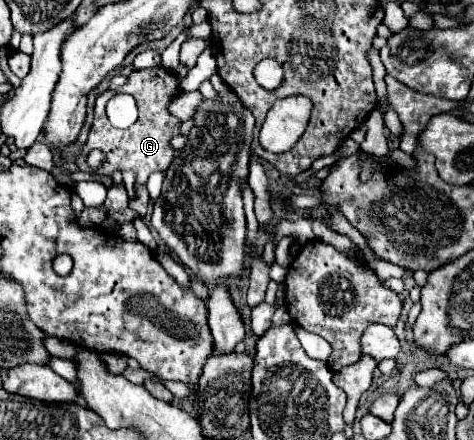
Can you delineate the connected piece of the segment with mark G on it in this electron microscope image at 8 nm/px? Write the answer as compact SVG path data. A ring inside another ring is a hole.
M146 68L146 70L134 70L126 84L118 88L118 92L126 92L132 94L138 102L138 120L134 126L130 126L128 130L118 130L110 124L108 116L106 116L106 102L114 96L112 90L106 90L102 94L98 94L96 102L94 102L94 118L92 118L92 126L90 126L90 134L86 144L80 148L78 156L76 156L76 166L82 172L90 172L90 174L102 174L102 176L112 176L116 170L132 170L136 174L136 184L146 184L148 176L152 172L164 172L168 170L168 166L172 164L172 158L176 156L176 150L170 146L170 138L180 134L180 120L176 116L170 114L170 104L172 100L182 92L180 90L180 80L176 76L174 70L168 68ZM92 148L100 148L108 160L102 164L100 170L90 170L86 166L86 156Z

